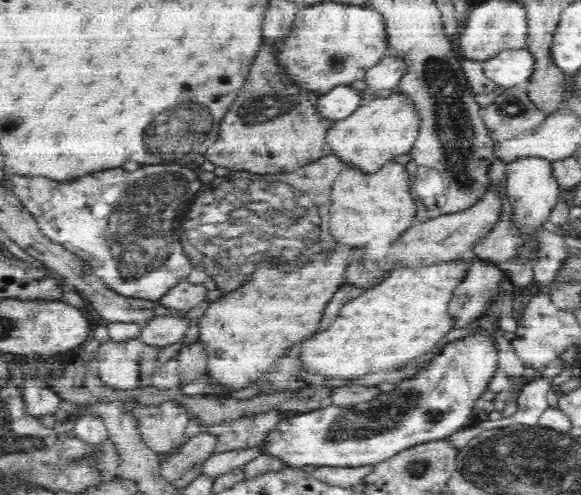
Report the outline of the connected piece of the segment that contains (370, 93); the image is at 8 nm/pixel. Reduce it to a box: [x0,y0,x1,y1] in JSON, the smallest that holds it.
[360,55,403,105]

